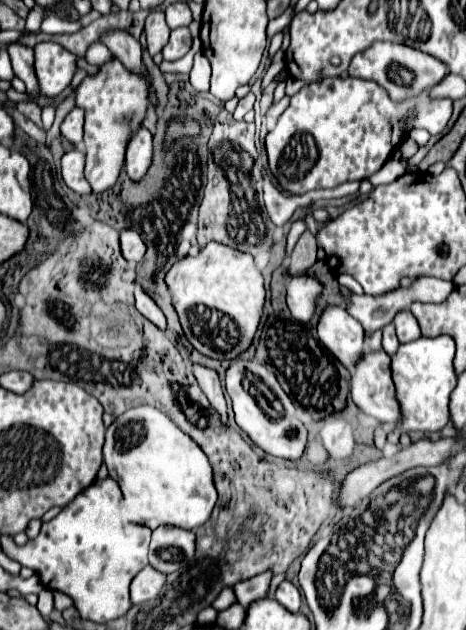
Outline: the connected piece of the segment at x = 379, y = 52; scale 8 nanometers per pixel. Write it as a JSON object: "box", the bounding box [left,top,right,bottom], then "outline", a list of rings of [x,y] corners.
{"box":[348,41,448,101],"outline":[[[388,41],[372,43],[366,51],[360,51],[358,55],[354,55],[354,59],[350,61],[350,67],[348,67],[350,77],[370,79],[370,81],[380,83],[394,101],[408,99],[414,93],[420,93],[422,89],[434,87],[436,83],[440,83],[444,79],[446,73],[448,73],[448,67],[442,61],[434,59],[432,55],[426,55],[424,51],[418,51],[414,47],[388,43]]]}

